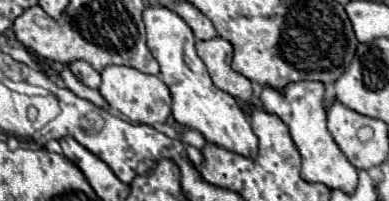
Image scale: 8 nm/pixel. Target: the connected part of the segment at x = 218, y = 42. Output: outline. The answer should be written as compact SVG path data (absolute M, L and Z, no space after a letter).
M219 36L213 40L199 40L197 54L205 62L209 74L211 74L211 80L219 90L223 90L239 100L251 98L251 94L253 94L251 82L231 68L233 46L227 40L223 40Z

